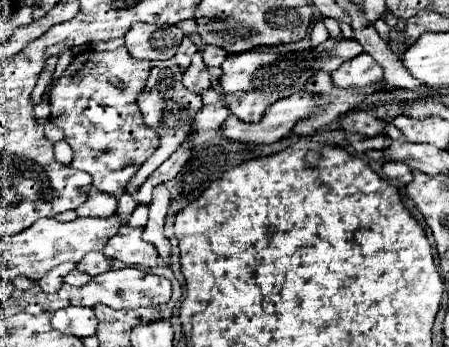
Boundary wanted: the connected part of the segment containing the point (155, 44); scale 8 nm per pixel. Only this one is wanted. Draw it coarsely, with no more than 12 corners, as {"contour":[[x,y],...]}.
{"contour":[[132,25],[124,39],[134,59],[166,61],[184,31]]}

